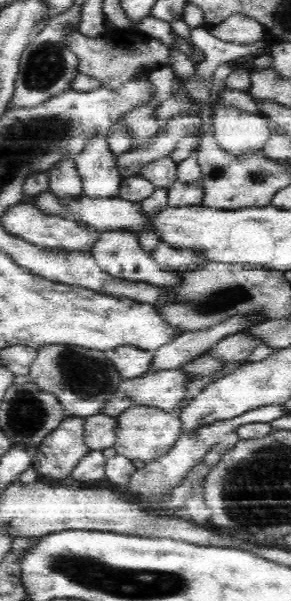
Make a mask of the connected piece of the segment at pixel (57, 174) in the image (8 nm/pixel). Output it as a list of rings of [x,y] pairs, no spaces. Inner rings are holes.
[[[62,158],[48,173],[49,191],[59,195],[59,198],[83,194],[82,177],[71,158]]]

